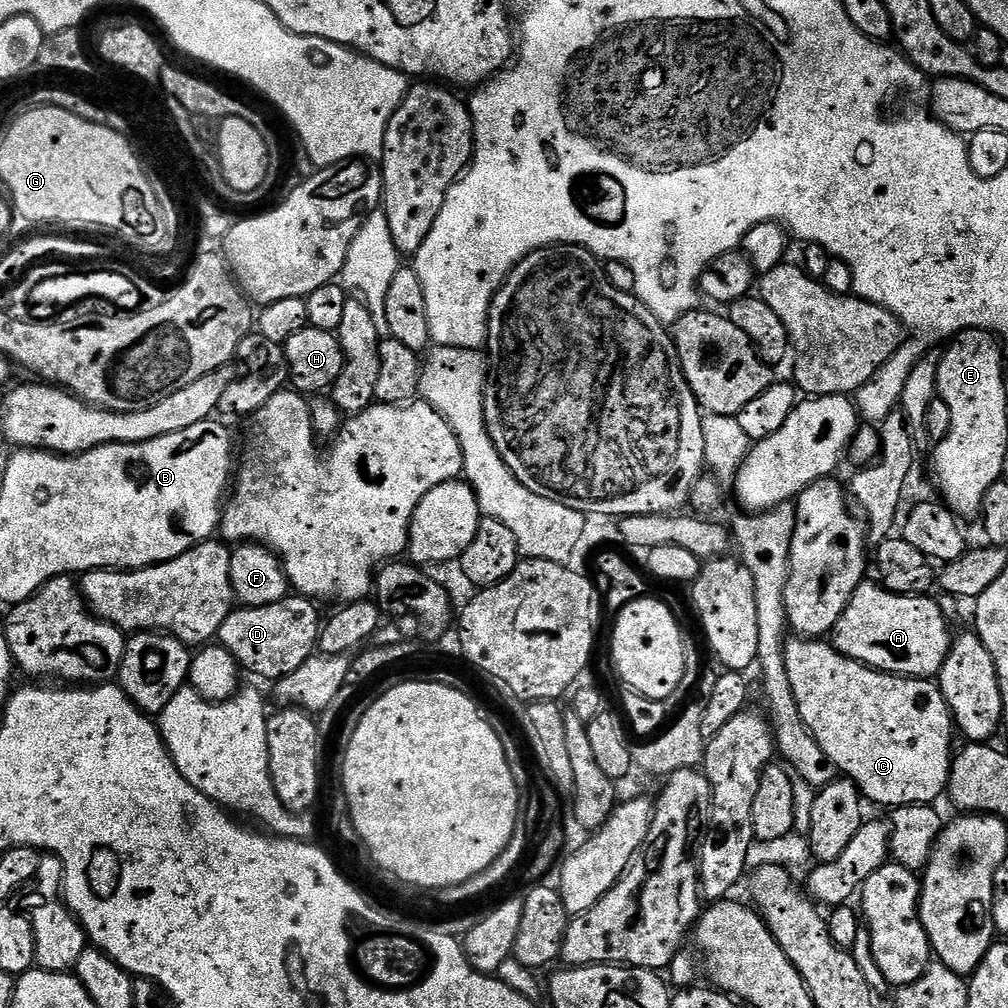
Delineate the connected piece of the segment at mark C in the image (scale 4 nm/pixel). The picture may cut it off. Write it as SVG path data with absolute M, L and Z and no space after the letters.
M792 638L784 645L786 654L786 671L790 673L790 687L794 689L794 699L798 702L798 710L802 714L802 722L814 734L818 746L822 746L822 754L830 762L834 762L837 773L843 774L851 780L860 790L860 795L865 801L873 800L876 804L885 804L888 810L900 808L904 804L932 804L936 799L945 795L948 786L948 775L952 769L952 732L954 736L954 721L952 711L949 710L944 695L939 687L931 679L913 678L910 676L893 676L890 672L879 672L877 668L868 668L865 664L851 660L850 657L842 655L831 643L820 638Z

